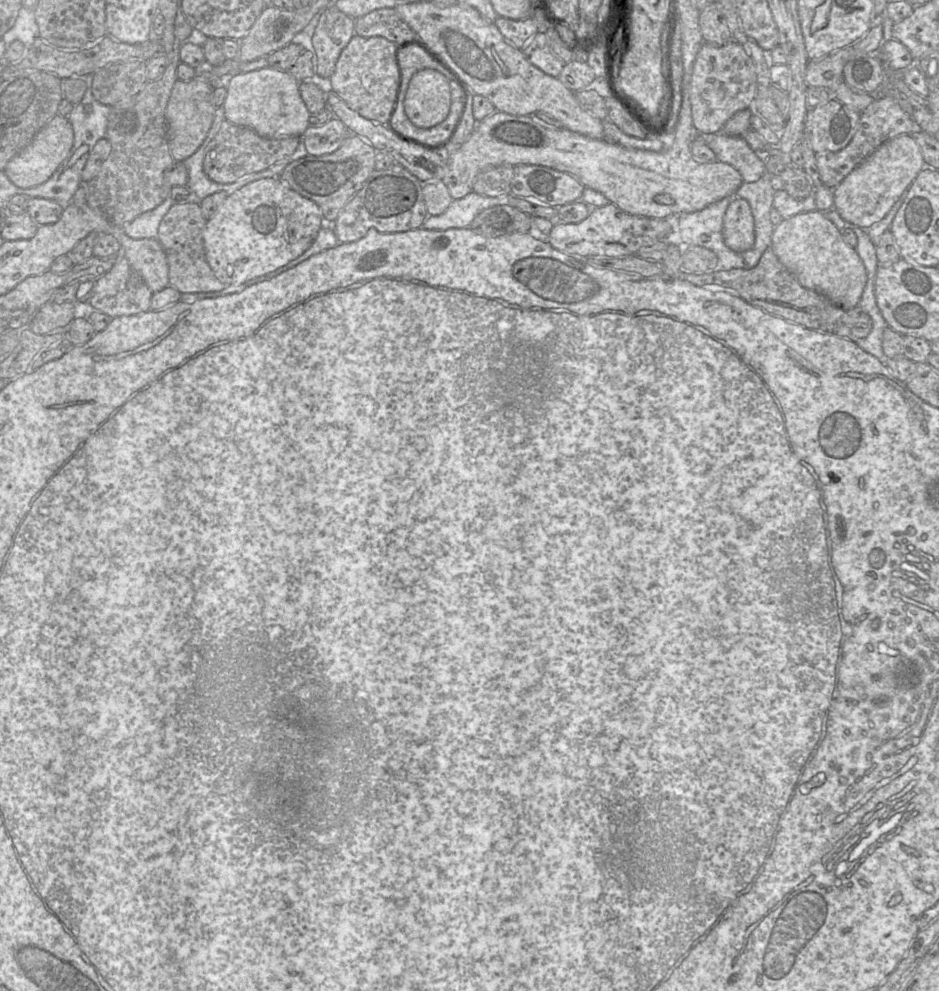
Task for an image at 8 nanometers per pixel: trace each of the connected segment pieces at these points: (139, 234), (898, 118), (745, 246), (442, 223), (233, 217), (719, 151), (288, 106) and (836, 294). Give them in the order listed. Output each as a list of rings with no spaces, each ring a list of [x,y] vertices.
[[[169,195],[155,209],[147,211],[135,218],[132,222],[125,224],[123,226],[124,232],[132,239],[158,239],[159,225],[173,205],[174,200]]]
[[[890,96],[876,98],[860,114],[857,130],[849,144],[840,151],[815,152],[816,164],[822,183],[835,189],[842,180],[884,142],[902,134],[913,135],[921,130],[912,116],[902,110],[896,100]]]
[[[732,197],[723,219],[723,239],[736,252],[749,250],[754,245],[754,217],[747,200]]]
[[[471,191],[461,199],[453,199],[442,214],[427,216],[422,227],[427,230],[468,228],[475,216],[481,211],[498,205],[515,207],[515,196],[507,194],[488,197]]]
[[[279,177],[253,181],[228,195],[204,229],[204,250],[207,263],[216,278],[226,286],[243,284],[266,275],[302,255],[316,239],[324,225],[320,207],[292,190]]]
[[[717,132],[699,134],[699,138],[713,150],[718,161],[737,169],[744,182],[755,182],[765,173],[764,163],[743,137]]]
[[[265,67],[242,73],[236,71],[227,78],[224,116],[237,126],[252,129],[265,138],[301,137],[310,126],[309,113],[299,91],[299,81],[289,72]]]
[[[822,211],[798,213],[783,219],[774,227],[771,247],[779,261],[804,287],[824,295],[833,304],[843,309],[858,306],[867,283],[867,271],[855,248],[845,242],[841,231]]]

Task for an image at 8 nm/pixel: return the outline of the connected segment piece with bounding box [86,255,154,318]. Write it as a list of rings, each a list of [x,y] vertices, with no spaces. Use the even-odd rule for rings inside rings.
[[[117,256],[112,269],[97,279],[95,290],[86,306],[111,318],[145,313],[154,292],[132,269],[128,260]]]

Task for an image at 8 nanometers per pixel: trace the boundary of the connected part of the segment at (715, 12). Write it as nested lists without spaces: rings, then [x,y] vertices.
[[[710,2],[699,15],[699,26],[705,43],[722,46],[732,40],[722,5]]]

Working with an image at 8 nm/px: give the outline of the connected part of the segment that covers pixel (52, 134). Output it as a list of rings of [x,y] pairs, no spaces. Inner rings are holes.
[[[54,116],[34,137],[32,142],[14,156],[4,171],[11,182],[20,188],[32,188],[46,182],[64,162],[74,144],[74,131],[70,121]]]

